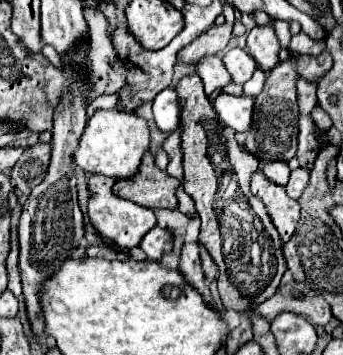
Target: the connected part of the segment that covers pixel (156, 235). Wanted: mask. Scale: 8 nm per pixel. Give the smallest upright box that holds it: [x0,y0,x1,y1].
[140,227,172,261]

